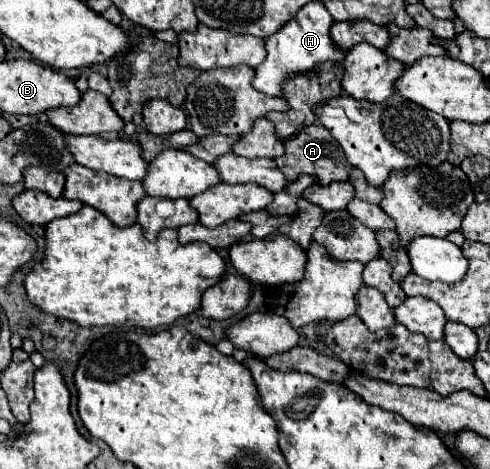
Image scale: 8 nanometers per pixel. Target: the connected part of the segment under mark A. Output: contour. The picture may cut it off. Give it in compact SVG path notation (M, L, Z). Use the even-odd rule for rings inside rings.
M321 124L305 126L297 136L285 140L285 156L277 158L275 162L277 162L279 170L285 172L289 182L299 178L301 174L311 174L311 176L315 176L319 180L319 184L325 184L325 186L331 184L331 182L347 180L349 170L353 170L353 166L349 164L349 160L345 158L343 150L341 150L339 142Z

